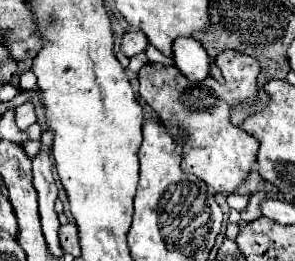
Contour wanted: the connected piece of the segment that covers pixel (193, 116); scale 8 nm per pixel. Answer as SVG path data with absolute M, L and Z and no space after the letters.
M227 49L216 58L225 83L207 77L199 83L187 81L177 67L165 67L159 63L147 63L141 67L141 91L139 95L145 103L165 121L165 127L171 129L173 137L185 137L181 151L181 169L193 173L217 193L235 193L237 187L245 181L247 173L257 161L259 141L245 133L241 127L231 125L229 113L231 105L253 103L257 93L257 75L259 61Z

